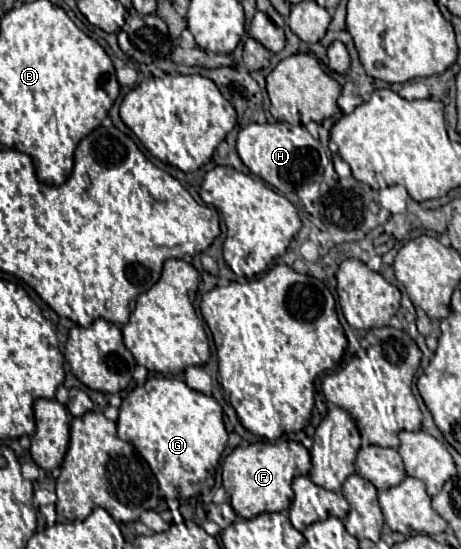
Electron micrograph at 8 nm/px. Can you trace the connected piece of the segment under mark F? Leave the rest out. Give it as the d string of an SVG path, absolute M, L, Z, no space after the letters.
M279 440L277 442L261 441L250 443L244 447L236 447L222 462L222 485L230 493L230 505L236 511L236 515L244 519L252 519L258 513L274 513L274 511L286 511L292 503L292 479L298 475L308 475L312 466L310 452L299 442Z

